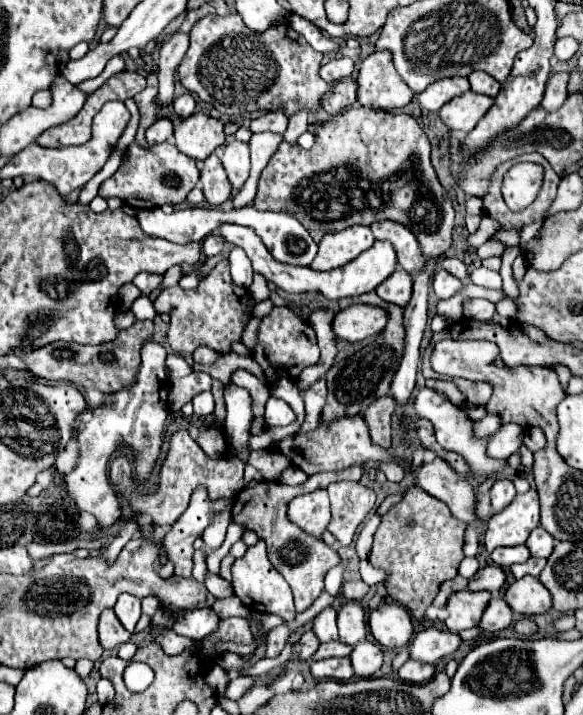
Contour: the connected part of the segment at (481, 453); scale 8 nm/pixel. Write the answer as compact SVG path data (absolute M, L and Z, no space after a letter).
M421 387L413 399L413 409L415 413L421 417L421 419L427 419L433 423L433 429L435 429L435 439L437 443L447 449L447 451L453 451L457 455L461 455L467 465L469 465L469 471L473 477L479 477L479 479L487 479L487 477L497 477L503 469L509 467L507 459L493 459L487 455L487 445L489 445L489 437L475 437L473 433L473 425L475 421L459 407L459 405L453 405L445 393L439 393L435 389L429 389L429 387Z

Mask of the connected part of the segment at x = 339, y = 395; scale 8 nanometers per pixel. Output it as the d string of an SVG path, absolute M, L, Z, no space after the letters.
M369 291L365 295L357 295L357 299L341 299L339 307L347 309L355 303L363 303L363 305L375 305L387 311L387 325L385 329L375 337L375 341L367 347L363 347L359 353L335 363L325 379L327 379L327 405L323 407L323 421L329 427L329 423L333 423L333 419L339 419L341 415L353 417L363 413L365 407L369 407L371 403L375 403L379 397L389 393L393 375L397 373L401 355L405 353L405 327L403 327L403 309L391 303L385 303L379 299L379 295L375 295L375 291Z

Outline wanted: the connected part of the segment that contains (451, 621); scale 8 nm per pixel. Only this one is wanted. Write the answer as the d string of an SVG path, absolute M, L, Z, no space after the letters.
M457 591L447 601L449 617L445 625L449 631L459 633L469 627L475 627L481 621L481 615L491 599L489 591Z

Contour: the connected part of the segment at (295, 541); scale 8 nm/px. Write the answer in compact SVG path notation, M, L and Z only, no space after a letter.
M353 465L349 469L339 471L339 477L337 477L335 471L317 473L317 475L311 475L303 485L297 485L297 487L289 487L285 483L273 483L273 481L257 483L251 489L243 489L233 499L233 509L231 509L233 521L241 523L245 529L253 529L261 539L265 539L267 551L269 551L269 559L271 559L273 567L289 583L289 587L293 591L293 597L295 597L295 607L297 607L299 613L305 611L319 597L319 593L323 591L325 573L331 567L335 567L341 559L339 559L337 551L333 551L331 547L327 547L323 543L323 539L305 535L297 525L287 521L287 517L285 517L287 505L289 505L289 501L293 497L303 495L303 493L311 493L315 489L323 489L329 483L335 483L335 481L359 481L363 473L365 473L365 469L361 465Z

